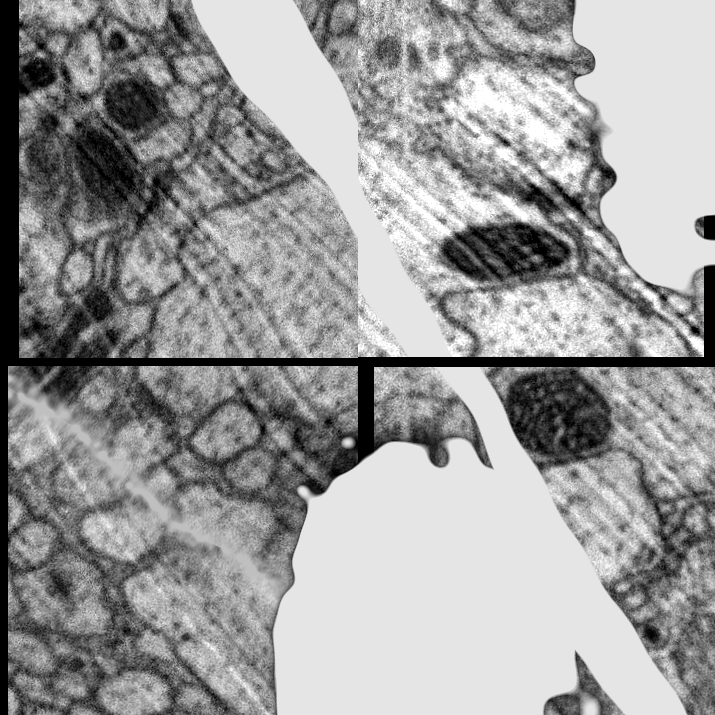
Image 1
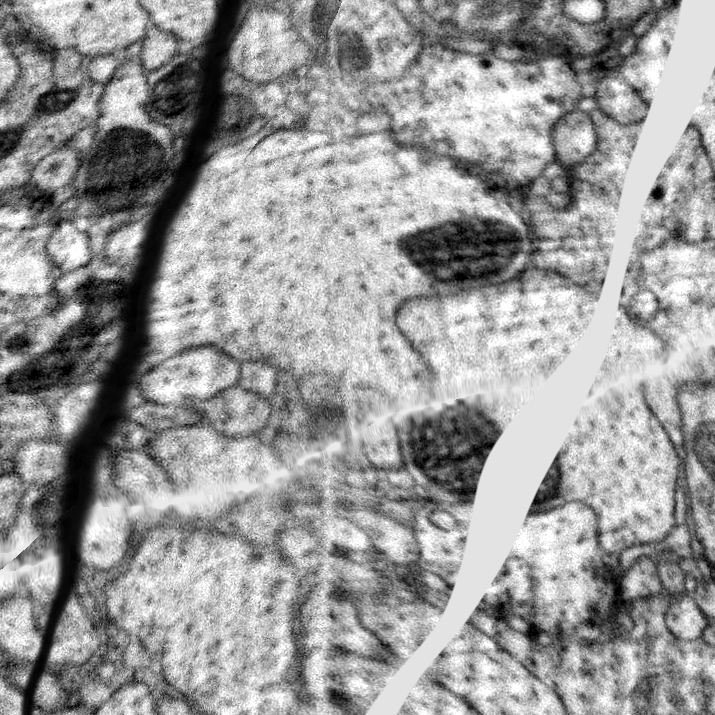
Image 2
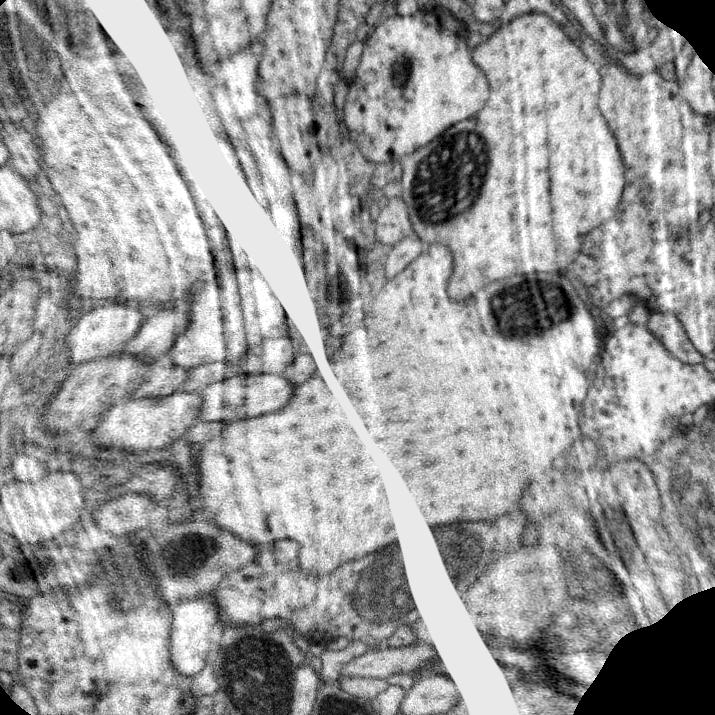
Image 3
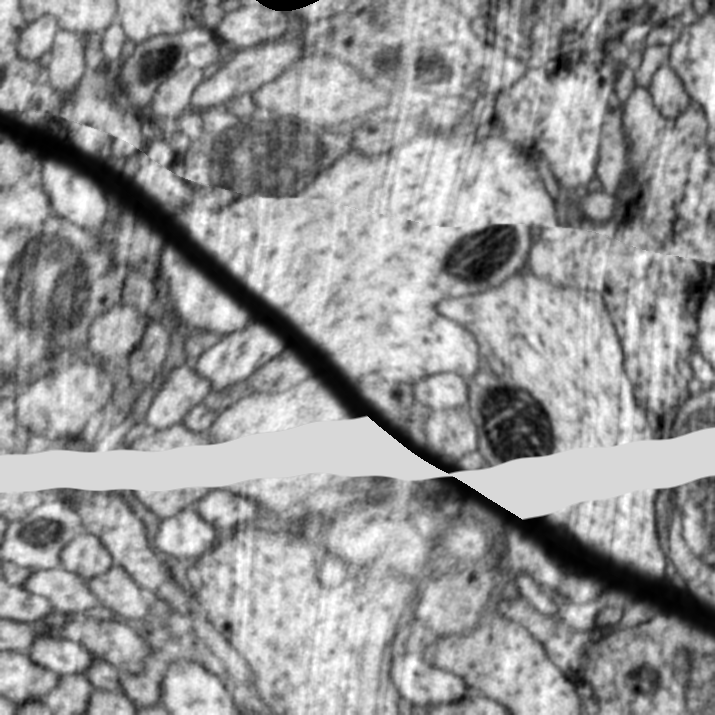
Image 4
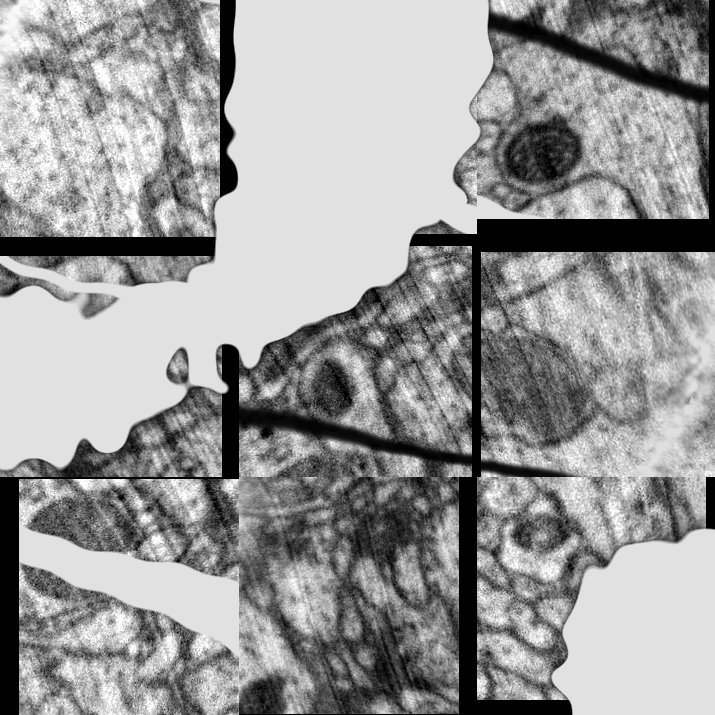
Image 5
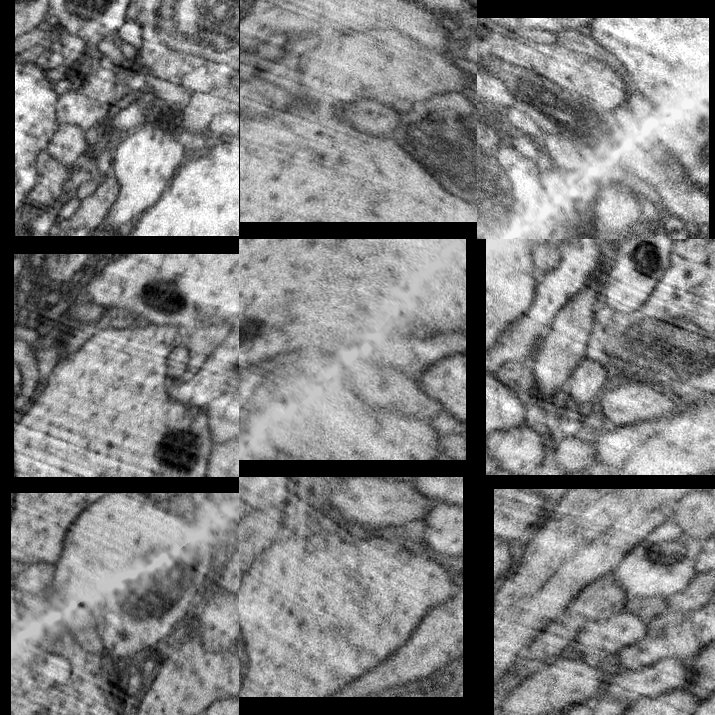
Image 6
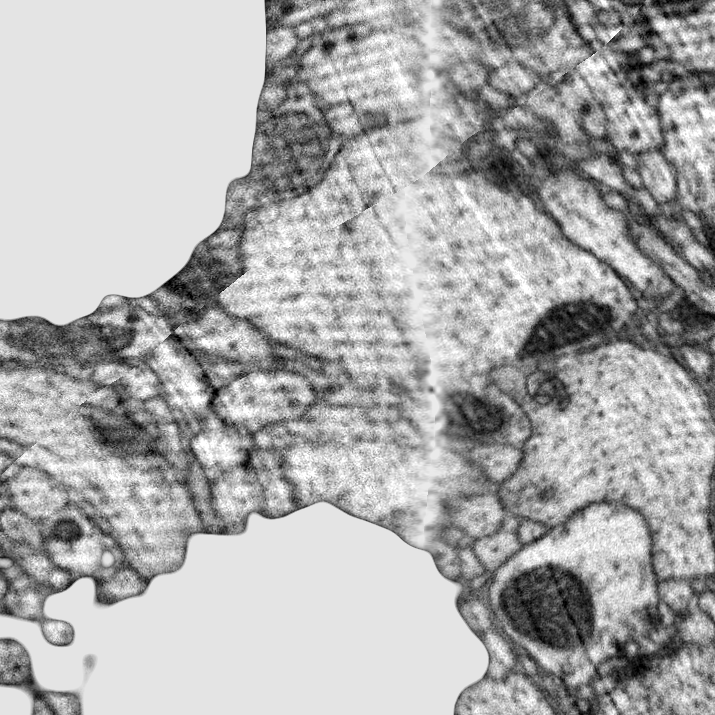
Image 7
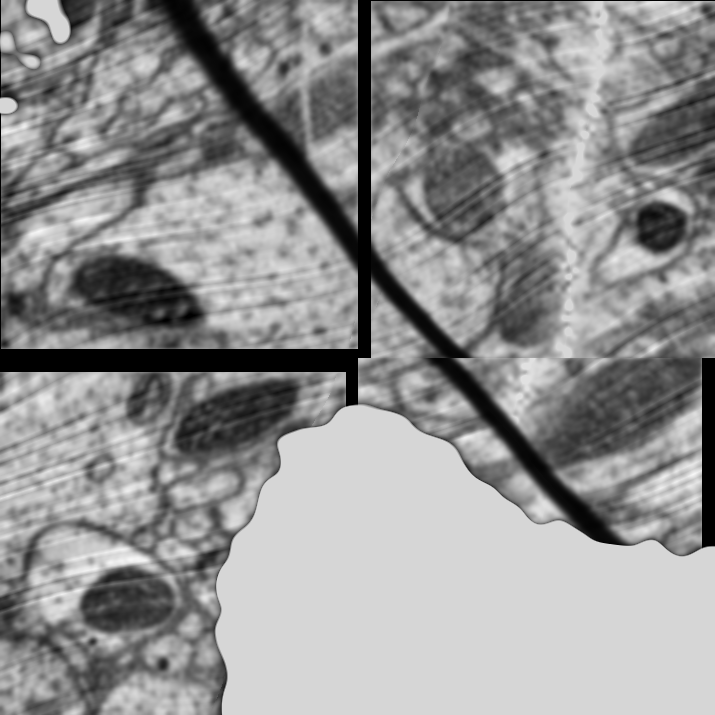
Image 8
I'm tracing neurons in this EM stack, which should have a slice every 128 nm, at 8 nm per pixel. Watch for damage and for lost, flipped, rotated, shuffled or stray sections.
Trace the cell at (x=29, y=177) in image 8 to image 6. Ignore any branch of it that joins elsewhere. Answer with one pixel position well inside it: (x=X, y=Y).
(x=69, y=144)

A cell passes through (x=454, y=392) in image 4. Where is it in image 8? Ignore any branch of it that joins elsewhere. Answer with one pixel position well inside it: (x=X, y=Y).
(x=169, y=471)

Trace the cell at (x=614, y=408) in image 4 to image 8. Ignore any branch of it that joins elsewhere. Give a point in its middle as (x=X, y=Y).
(x=33, y=480)

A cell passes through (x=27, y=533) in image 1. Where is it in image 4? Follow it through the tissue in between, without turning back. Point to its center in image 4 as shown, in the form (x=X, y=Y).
(x=81, y=556)

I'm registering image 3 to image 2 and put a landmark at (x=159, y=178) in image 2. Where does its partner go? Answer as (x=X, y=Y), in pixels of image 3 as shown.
(x=279, y=654)

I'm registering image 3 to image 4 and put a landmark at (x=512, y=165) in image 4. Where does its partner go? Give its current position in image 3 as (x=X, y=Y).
(x=590, y=380)

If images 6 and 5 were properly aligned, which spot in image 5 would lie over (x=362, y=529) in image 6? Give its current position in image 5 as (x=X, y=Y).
(x=57, y=76)

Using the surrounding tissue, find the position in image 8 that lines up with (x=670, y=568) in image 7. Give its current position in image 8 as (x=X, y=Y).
(x=7, y=569)

